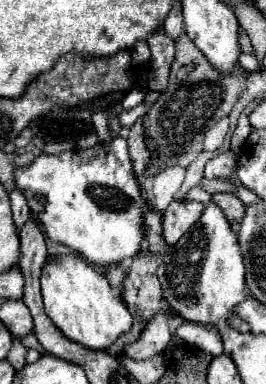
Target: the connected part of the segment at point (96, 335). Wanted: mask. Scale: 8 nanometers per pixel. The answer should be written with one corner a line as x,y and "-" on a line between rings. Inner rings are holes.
66,255
56,263
48,263
40,275
46,315
70,339
88,349
108,351
110,345
132,329
132,315
120,297
112,291
108,279
96,273
84,259

